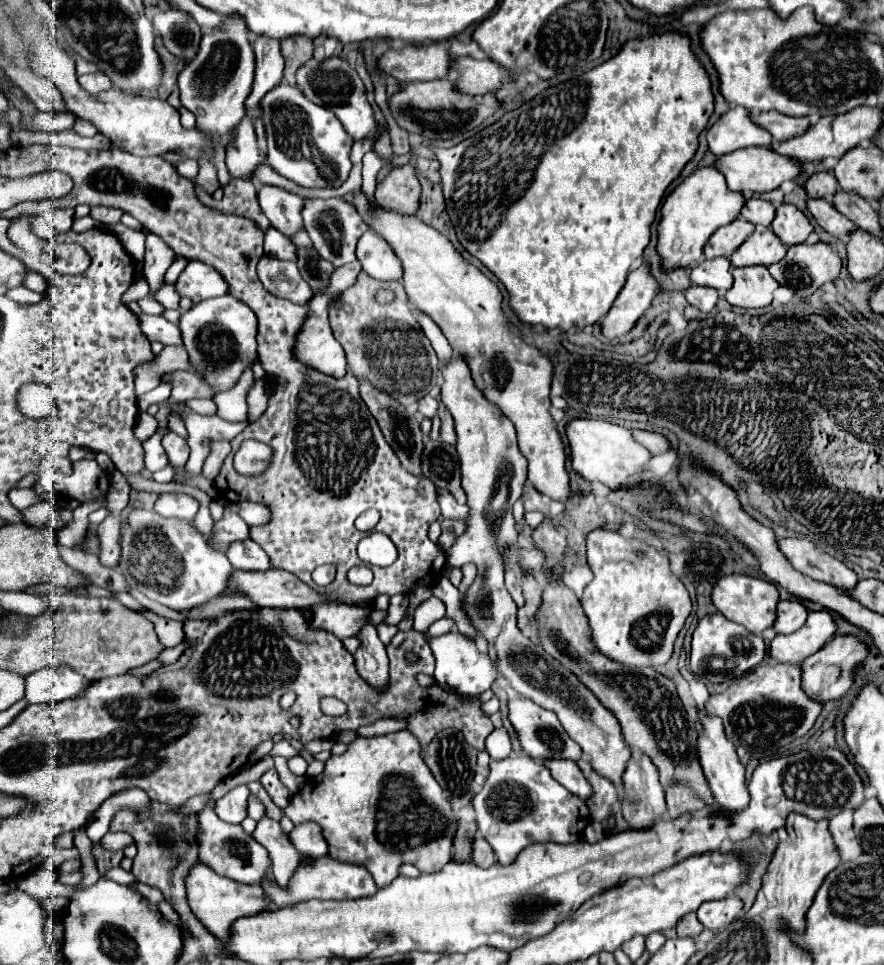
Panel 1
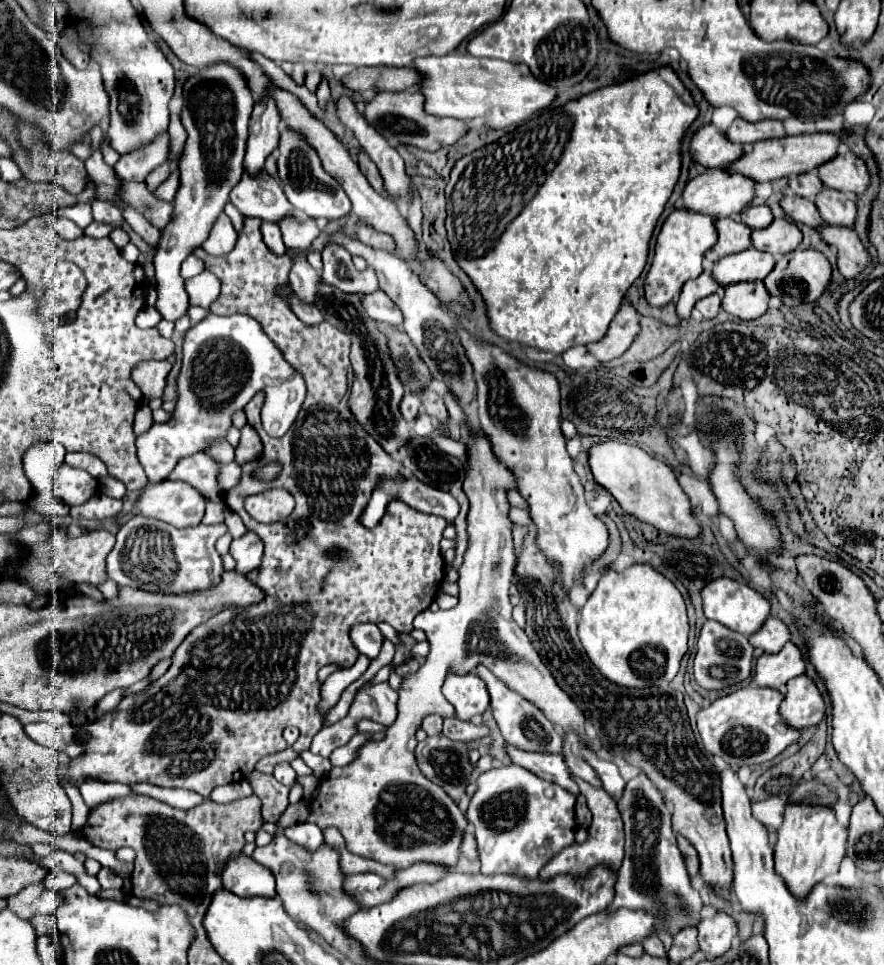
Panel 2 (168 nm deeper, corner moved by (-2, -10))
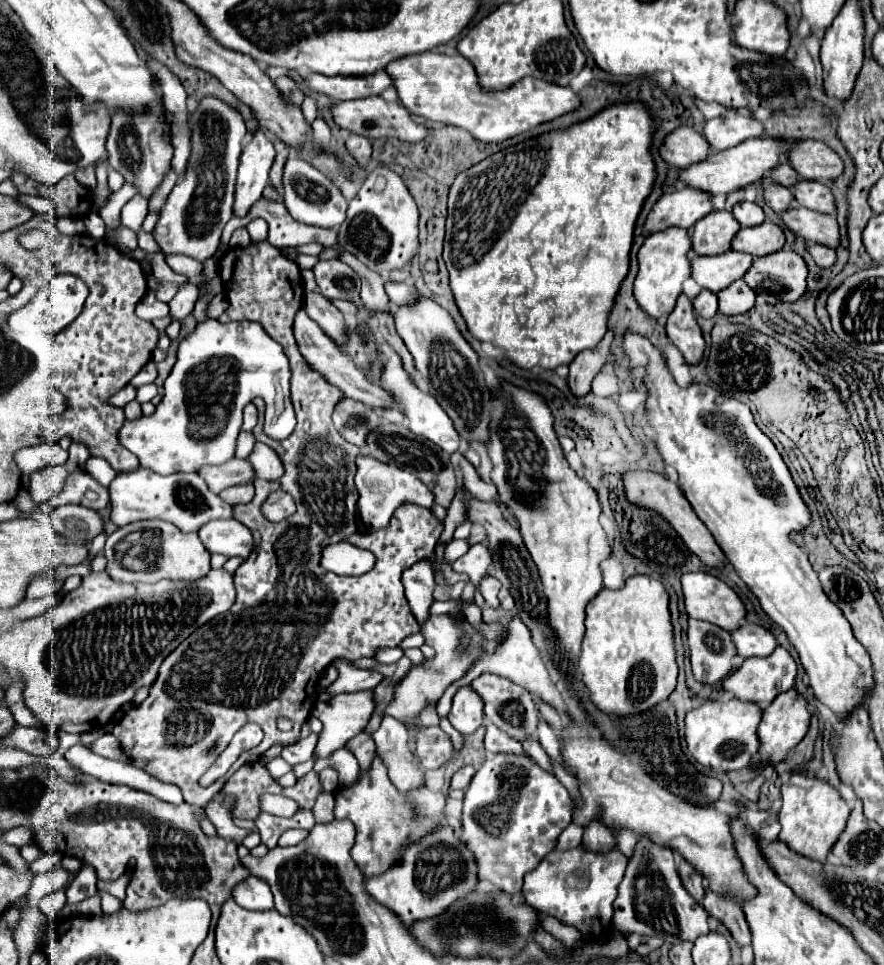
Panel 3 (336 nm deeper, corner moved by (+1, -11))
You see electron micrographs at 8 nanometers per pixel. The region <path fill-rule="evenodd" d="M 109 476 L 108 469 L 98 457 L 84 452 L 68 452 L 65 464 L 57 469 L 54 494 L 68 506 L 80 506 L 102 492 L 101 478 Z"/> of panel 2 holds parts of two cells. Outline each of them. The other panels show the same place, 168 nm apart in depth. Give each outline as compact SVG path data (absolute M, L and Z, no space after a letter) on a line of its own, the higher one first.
M68 452L65 455L65 463L73 468L86 470L92 477L100 481L101 478L109 476L108 469L98 457L84 452Z
M68 463L57 469L53 489L55 498L70 507L80 506L102 492L99 480Z

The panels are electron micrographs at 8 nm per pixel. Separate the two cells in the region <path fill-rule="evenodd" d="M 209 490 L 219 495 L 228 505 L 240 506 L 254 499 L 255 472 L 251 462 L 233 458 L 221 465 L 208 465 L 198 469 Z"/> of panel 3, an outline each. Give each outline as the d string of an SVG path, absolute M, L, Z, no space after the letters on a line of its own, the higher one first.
M233 458L221 465L208 465L198 469L212 493L221 493L234 486L245 486L253 483L255 472L251 462L246 459Z
M248 483L245 486L228 487L218 495L222 501L231 506L250 503L254 499L254 484Z

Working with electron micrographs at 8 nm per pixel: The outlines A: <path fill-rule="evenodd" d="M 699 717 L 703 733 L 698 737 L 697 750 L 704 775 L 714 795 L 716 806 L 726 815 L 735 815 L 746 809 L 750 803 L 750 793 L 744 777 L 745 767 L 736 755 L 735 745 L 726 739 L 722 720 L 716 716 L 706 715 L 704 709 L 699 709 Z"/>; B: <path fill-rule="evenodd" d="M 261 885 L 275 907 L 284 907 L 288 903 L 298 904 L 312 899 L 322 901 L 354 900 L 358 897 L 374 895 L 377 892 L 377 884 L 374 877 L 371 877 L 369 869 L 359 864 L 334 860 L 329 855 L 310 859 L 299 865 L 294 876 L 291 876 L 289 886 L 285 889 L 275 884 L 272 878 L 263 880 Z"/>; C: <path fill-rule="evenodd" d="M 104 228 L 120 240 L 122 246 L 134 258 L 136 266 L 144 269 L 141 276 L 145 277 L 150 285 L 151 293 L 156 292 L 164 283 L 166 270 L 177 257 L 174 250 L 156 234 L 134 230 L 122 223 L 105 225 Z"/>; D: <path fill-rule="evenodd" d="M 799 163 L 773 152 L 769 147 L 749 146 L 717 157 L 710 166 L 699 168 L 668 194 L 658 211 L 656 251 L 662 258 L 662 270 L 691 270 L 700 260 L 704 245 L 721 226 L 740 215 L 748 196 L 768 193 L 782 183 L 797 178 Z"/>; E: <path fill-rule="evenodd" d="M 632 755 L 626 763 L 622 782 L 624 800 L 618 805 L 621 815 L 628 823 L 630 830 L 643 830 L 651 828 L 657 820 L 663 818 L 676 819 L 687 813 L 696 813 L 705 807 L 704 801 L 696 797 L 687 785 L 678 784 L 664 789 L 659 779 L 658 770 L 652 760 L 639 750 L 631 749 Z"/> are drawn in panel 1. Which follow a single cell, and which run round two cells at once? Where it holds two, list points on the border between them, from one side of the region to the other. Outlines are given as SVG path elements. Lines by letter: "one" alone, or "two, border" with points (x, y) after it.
A: one
B: one
C: two, border (145, 233), (144, 258), (141, 266)
D: two, border (710, 165), (715, 167), (723, 176), (729, 189), (740, 191), (747, 196)
E: two, border (665, 789), (665, 803), (666, 817)

